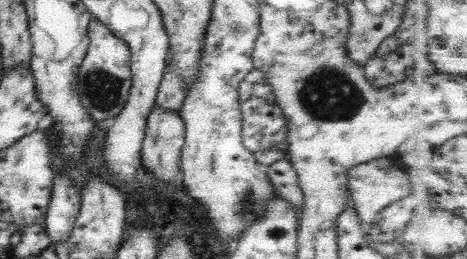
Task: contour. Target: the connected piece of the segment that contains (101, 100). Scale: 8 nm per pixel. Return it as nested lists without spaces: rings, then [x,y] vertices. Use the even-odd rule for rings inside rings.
[[[91,17],[88,25],[89,45],[87,53],[78,67],[78,94],[85,111],[95,119],[115,117],[124,108],[132,86],[130,49],[127,44],[113,35],[108,27]]]

